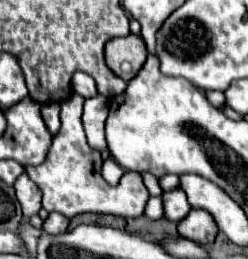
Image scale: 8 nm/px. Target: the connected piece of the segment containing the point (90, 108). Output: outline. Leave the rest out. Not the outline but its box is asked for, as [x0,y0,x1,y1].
[83,95,109,153]

